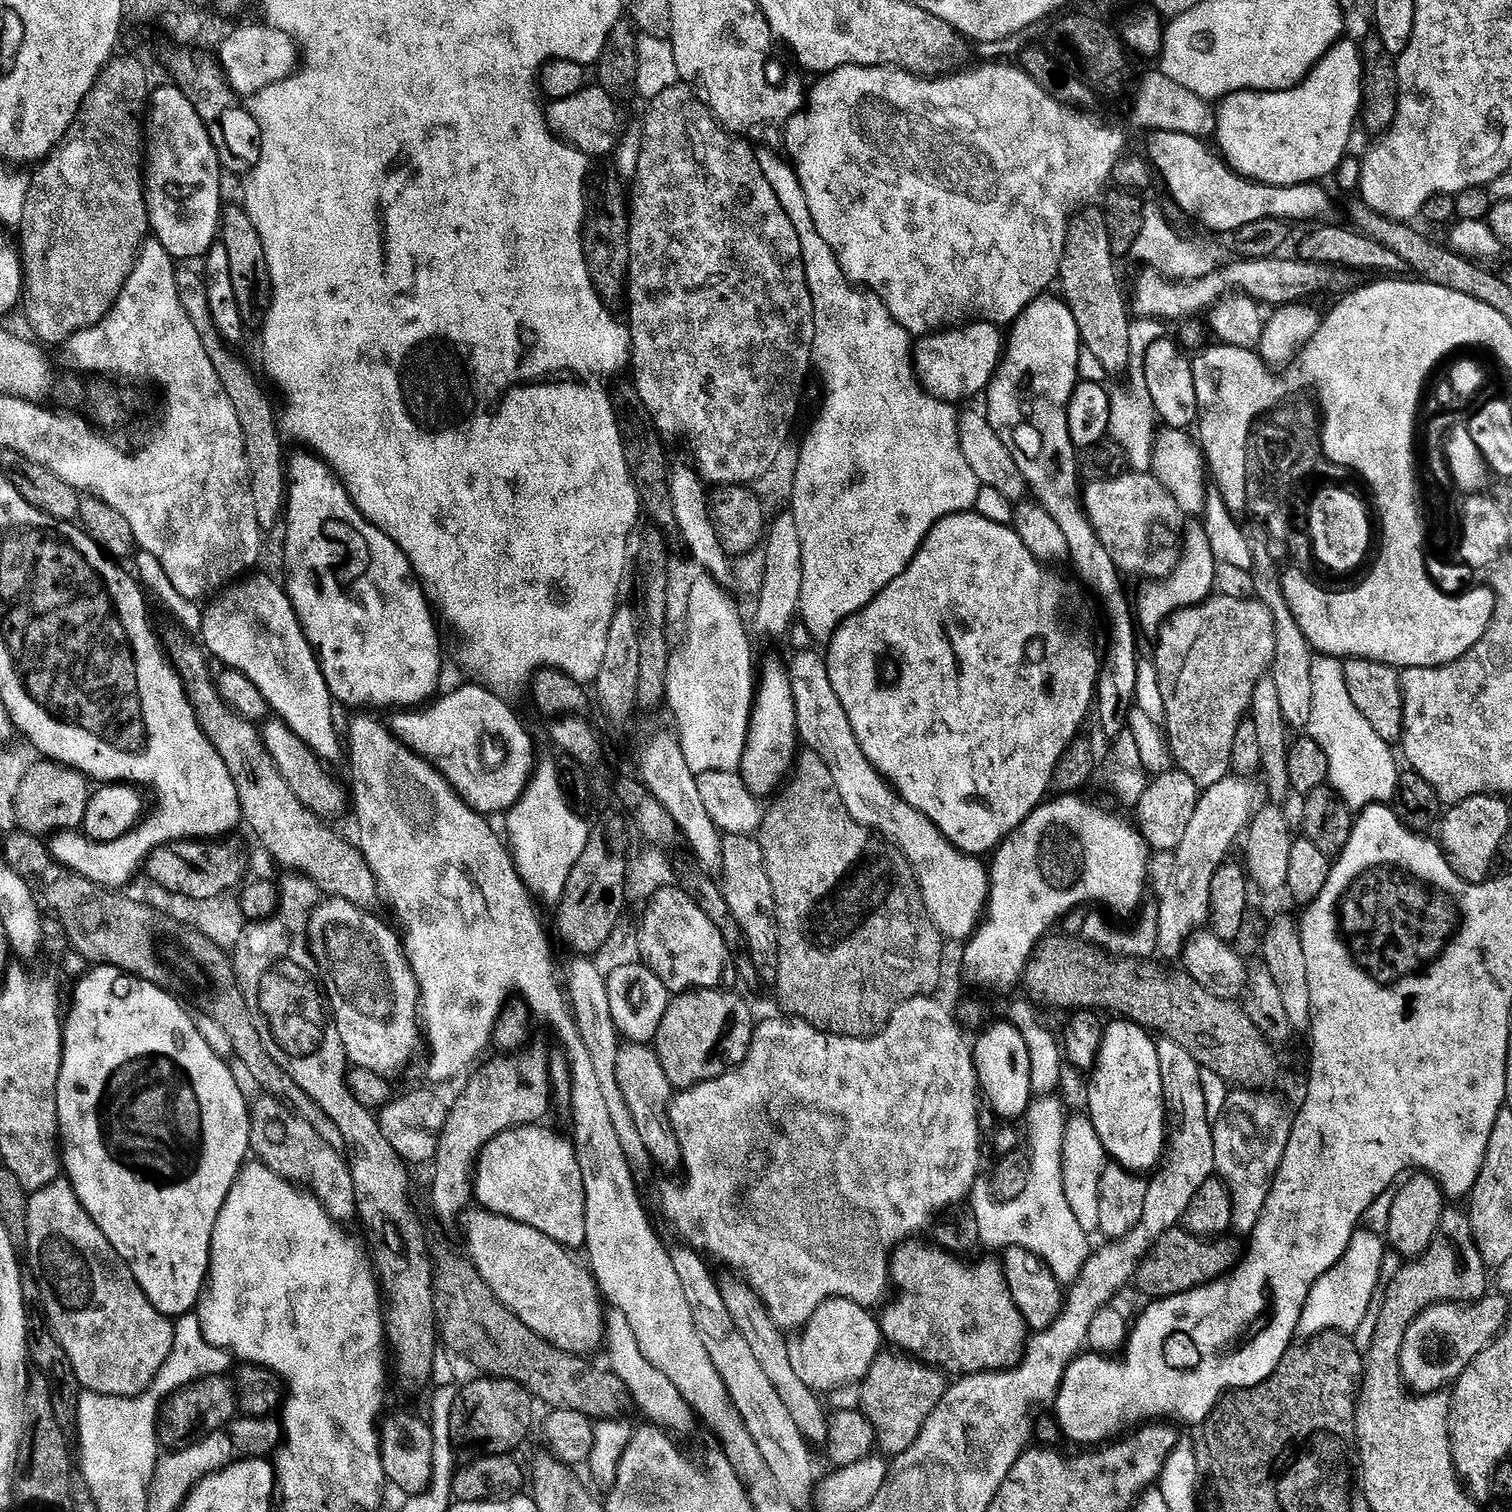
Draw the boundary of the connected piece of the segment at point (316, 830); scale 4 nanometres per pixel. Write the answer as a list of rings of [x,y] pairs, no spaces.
[[[228,714],[217,724],[207,725],[206,735],[212,741],[212,745],[220,751],[220,757],[226,762],[230,774],[236,780],[236,789],[240,792],[240,806],[243,819],[251,825],[259,828],[258,838],[264,848],[280,864],[285,864],[285,869],[295,870],[309,876],[320,888],[321,893],[329,897],[348,899],[354,904],[368,906],[368,903],[378,896],[378,881],[372,873],[372,867],[359,847],[356,848],[348,840],[343,840],[332,828],[323,824],[321,817],[312,809],[306,808],[304,803],[294,794],[292,787],[286,782],[286,778],[280,772],[264,745],[264,737],[261,729],[253,721],[245,720],[243,716]]]

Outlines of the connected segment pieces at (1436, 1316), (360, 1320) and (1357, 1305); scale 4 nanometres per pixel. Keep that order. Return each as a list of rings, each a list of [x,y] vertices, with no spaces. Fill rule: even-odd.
[[[1489,1294],[1467,1304],[1433,1304],[1406,1330],[1400,1347],[1404,1383],[1416,1394],[1431,1394],[1455,1385],[1469,1366],[1500,1339],[1510,1313],[1504,1296]]]
[[[250,1160],[250,1161],[247,1161],[247,1162],[246,1162],[246,1163],[245,1163],[245,1165],[244,1165],[244,1167],[243,1167],[243,1168],[241,1168],[241,1169],[240,1169],[240,1173],[239,1173],[239,1175],[237,1175],[237,1176],[236,1176],[236,1180],[235,1180],[235,1184],[234,1184],[234,1186],[232,1186],[232,1187],[231,1187],[231,1190],[230,1190],[230,1194],[228,1194],[228,1195],[227,1195],[227,1200],[226,1200],[226,1202],[225,1202],[225,1203],[224,1203],[224,1204],[223,1204],[223,1210],[221,1210],[221,1211],[220,1211],[220,1212],[219,1212],[219,1216],[218,1216],[218,1222],[217,1222],[217,1223],[216,1223],[216,1229],[215,1229],[215,1230],[214,1230],[214,1238],[213,1238],[213,1239],[212,1239],[212,1266],[211,1266],[211,1269],[210,1269],[210,1283],[209,1283],[209,1284],[208,1284],[208,1285],[207,1285],[207,1288],[206,1288],[206,1304],[207,1304],[207,1300],[208,1300],[208,1320],[207,1320],[207,1316],[206,1316],[206,1339],[207,1339],[207,1341],[208,1341],[208,1343],[209,1343],[209,1344],[211,1344],[211,1345],[213,1345],[213,1346],[215,1346],[215,1347],[217,1347],[217,1348],[219,1348],[219,1349],[221,1349],[221,1350],[223,1350],[223,1351],[224,1351],[224,1352],[225,1352],[225,1353],[228,1353],[228,1354],[231,1354],[231,1352],[233,1352],[233,1354],[234,1354],[234,1355],[236,1355],[236,1356],[241,1356],[241,1358],[242,1358],[242,1359],[244,1359],[244,1360],[246,1360],[246,1362],[247,1362],[247,1363],[248,1363],[248,1364],[249,1364],[249,1365],[252,1365],[252,1366],[259,1366],[259,1367],[260,1367],[260,1368],[261,1368],[261,1369],[264,1369],[264,1370],[266,1370],[266,1368],[267,1368],[267,1367],[268,1367],[268,1366],[269,1366],[269,1364],[272,1364],[272,1356],[256,1356],[256,1336],[260,1336],[260,1348],[268,1348],[268,1352],[272,1352],[272,1348],[280,1348],[280,1352],[276,1352],[276,1360],[284,1360],[284,1364],[292,1364],[292,1368],[296,1368],[296,1372],[292,1372],[292,1374],[291,1374],[291,1375],[290,1375],[290,1376],[289,1376],[289,1378],[287,1378],[287,1379],[286,1379],[286,1388],[287,1388],[287,1391],[288,1391],[288,1388],[289,1388],[289,1390],[290,1390],[290,1391],[292,1391],[292,1401],[290,1401],[290,1402],[289,1402],[289,1404],[288,1404],[288,1401],[287,1401],[287,1403],[285,1403],[285,1404],[284,1404],[284,1405],[283,1405],[283,1408],[282,1408],[282,1416],[283,1416],[283,1419],[284,1419],[284,1420],[286,1420],[286,1419],[287,1419],[287,1418],[289,1418],[289,1417],[290,1417],[290,1416],[340,1416],[340,1420],[344,1420],[344,1424],[368,1424],[368,1420],[372,1420],[372,1416],[375,1416],[375,1417],[376,1417],[376,1418],[377,1418],[377,1419],[379,1419],[379,1420],[380,1420],[380,1419],[381,1419],[381,1416],[382,1416],[382,1408],[381,1408],[381,1407],[382,1407],[382,1406],[383,1406],[383,1404],[384,1404],[384,1354],[385,1354],[385,1355],[386,1355],[386,1339],[385,1339],[385,1323],[386,1323],[386,1320],[385,1320],[385,1317],[384,1317],[384,1316],[383,1316],[383,1315],[382,1315],[382,1292],[381,1292],[381,1289],[380,1289],[380,1288],[379,1288],[379,1287],[378,1287],[378,1280],[377,1280],[377,1277],[376,1277],[376,1276],[375,1276],[375,1275],[373,1275],[373,1273],[372,1273],[372,1272],[371,1272],[371,1271],[370,1271],[370,1268],[369,1268],[369,1265],[368,1265],[368,1264],[367,1264],[367,1263],[366,1263],[366,1260],[365,1260],[365,1264],[366,1264],[366,1265],[364,1265],[364,1260],[363,1260],[363,1258],[362,1258],[362,1257],[360,1257],[360,1252],[359,1252],[359,1250],[358,1250],[358,1249],[356,1249],[356,1248],[355,1248],[355,1246],[354,1246],[354,1245],[352,1245],[352,1244],[351,1244],[351,1242],[350,1242],[350,1241],[348,1241],[348,1240],[347,1240],[347,1238],[346,1238],[346,1237],[344,1237],[344,1232],[343,1232],[343,1230],[345,1230],[345,1229],[344,1229],[344,1228],[343,1228],[343,1227],[341,1227],[341,1225],[340,1225],[340,1224],[339,1224],[339,1223],[337,1223],[337,1222],[335,1222],[335,1220],[333,1220],[333,1219],[332,1219],[332,1218],[331,1218],[331,1217],[330,1217],[330,1215],[329,1215],[329,1213],[328,1213],[328,1212],[327,1212],[327,1211],[326,1211],[326,1209],[325,1209],[325,1207],[324,1207],[324,1206],[323,1206],[323,1204],[321,1204],[321,1202],[319,1202],[319,1200],[318,1200],[318,1199],[317,1199],[317,1198],[316,1198],[316,1197],[314,1197],[314,1195],[312,1195],[312,1194],[311,1194],[311,1193],[308,1193],[308,1192],[305,1192],[305,1191],[302,1191],[302,1190],[301,1190],[301,1189],[300,1189],[300,1188],[299,1188],[299,1187],[296,1187],[296,1186],[295,1186],[295,1185],[294,1185],[294,1184],[293,1184],[293,1183],[291,1183],[291,1182],[289,1182],[289,1181],[287,1181],[287,1180],[285,1180],[285,1178],[283,1178],[283,1177],[281,1177],[281,1176],[280,1176],[280,1175],[278,1175],[278,1174],[276,1174],[276,1173],[275,1173],[275,1172],[274,1172],[274,1171],[271,1171],[271,1170],[269,1170],[269,1169],[268,1169],[268,1167],[267,1167],[267,1166],[266,1166],[266,1165],[265,1165],[265,1164],[264,1164],[264,1163],[263,1163],[263,1162],[261,1162],[261,1161],[259,1161],[259,1160]]]
[[[1357,1230],[1346,1254],[1310,1290],[1306,1306],[1300,1315],[1299,1335],[1304,1338],[1323,1336],[1327,1332],[1355,1333],[1355,1328],[1368,1316],[1372,1299],[1381,1291],[1380,1271],[1384,1268],[1386,1244],[1372,1232]]]

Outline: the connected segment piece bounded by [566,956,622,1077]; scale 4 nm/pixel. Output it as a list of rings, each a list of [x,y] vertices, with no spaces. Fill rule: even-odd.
[[[586,956],[574,959],[568,968],[566,992],[598,1075],[615,1076],[618,1056],[622,1049],[622,1036],[613,1018],[607,977]]]

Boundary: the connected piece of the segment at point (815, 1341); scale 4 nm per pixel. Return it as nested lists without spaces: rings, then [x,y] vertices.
[[[827,1300],[804,1326],[804,1341],[798,1350],[798,1367],[801,1378],[817,1394],[844,1388],[847,1384],[859,1385],[868,1375],[870,1366],[882,1350],[882,1324],[863,1304],[852,1300]]]

